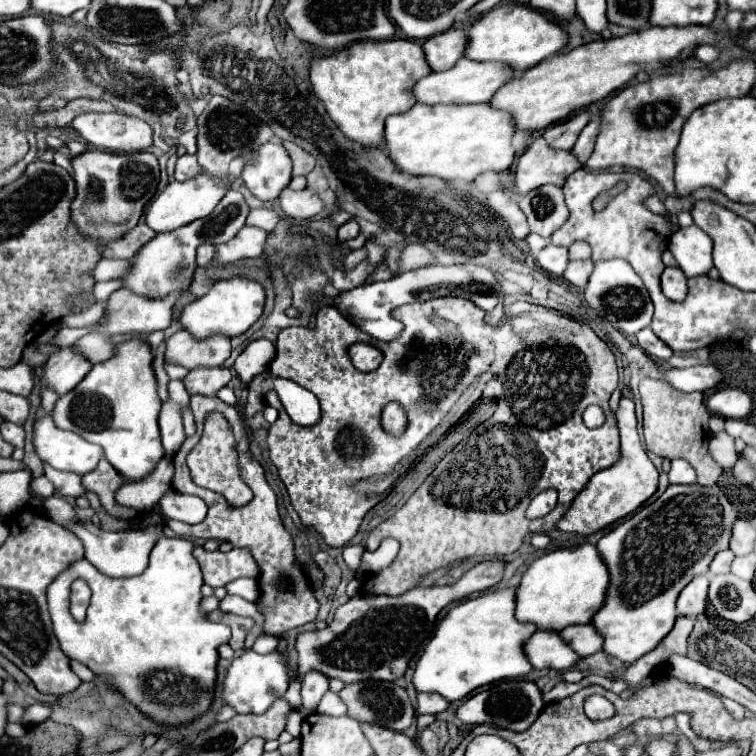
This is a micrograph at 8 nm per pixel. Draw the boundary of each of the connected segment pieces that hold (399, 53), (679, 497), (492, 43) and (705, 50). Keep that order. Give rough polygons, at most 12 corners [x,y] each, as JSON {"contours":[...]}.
{"contours":[[[366,40],[310,66],[344,136],[384,144],[432,68],[416,40]],[[668,486],[598,540],[612,582],[592,622],[632,664],[728,548],[718,486]],[[500,4],[468,28],[466,58],[524,72],[568,44],[540,10]],[[704,44],[694,56],[709,65],[718,58],[715,47]]]}

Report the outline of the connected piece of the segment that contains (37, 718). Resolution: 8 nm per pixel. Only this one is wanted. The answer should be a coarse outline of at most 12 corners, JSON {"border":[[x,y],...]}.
{"border":[[36,702],[26,708],[24,726],[40,724],[52,714],[50,704]]}

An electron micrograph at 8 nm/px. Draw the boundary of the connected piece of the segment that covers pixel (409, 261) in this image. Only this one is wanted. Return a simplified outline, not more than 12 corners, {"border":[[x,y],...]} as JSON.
{"border":[[410,244],[400,256],[402,270],[432,264],[424,244]]}

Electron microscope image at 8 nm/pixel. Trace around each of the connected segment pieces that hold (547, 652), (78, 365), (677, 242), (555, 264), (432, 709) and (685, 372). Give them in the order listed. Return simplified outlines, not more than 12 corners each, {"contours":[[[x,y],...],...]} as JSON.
{"contours":[[[556,630],[524,646],[534,668],[562,672],[582,660]],[[74,346],[48,358],[44,384],[62,396],[90,370]],[[696,224],[678,228],[668,250],[686,278],[712,270],[712,240]],[[542,248],[536,262],[552,276],[568,266],[568,248]],[[422,692],[418,696],[418,714],[440,714],[448,700],[440,694]],[[714,366],[666,368],[662,380],[680,392],[704,392],[722,378]]]}

